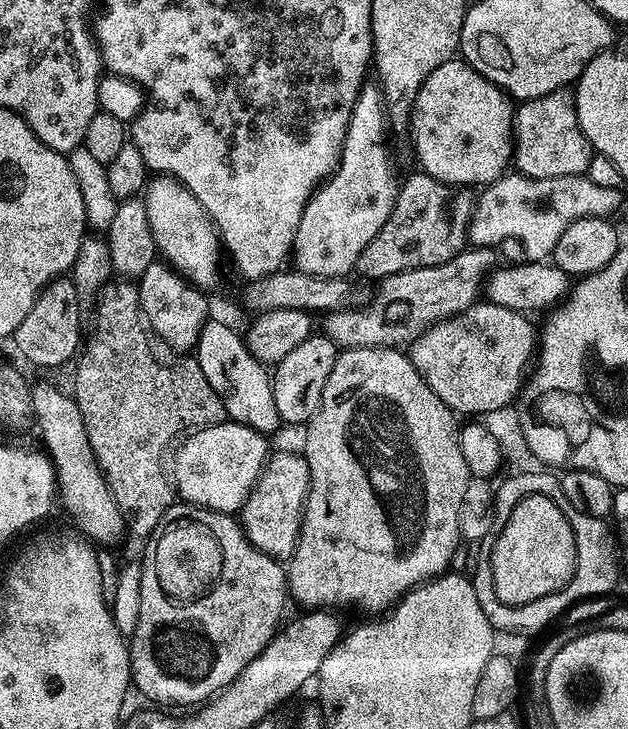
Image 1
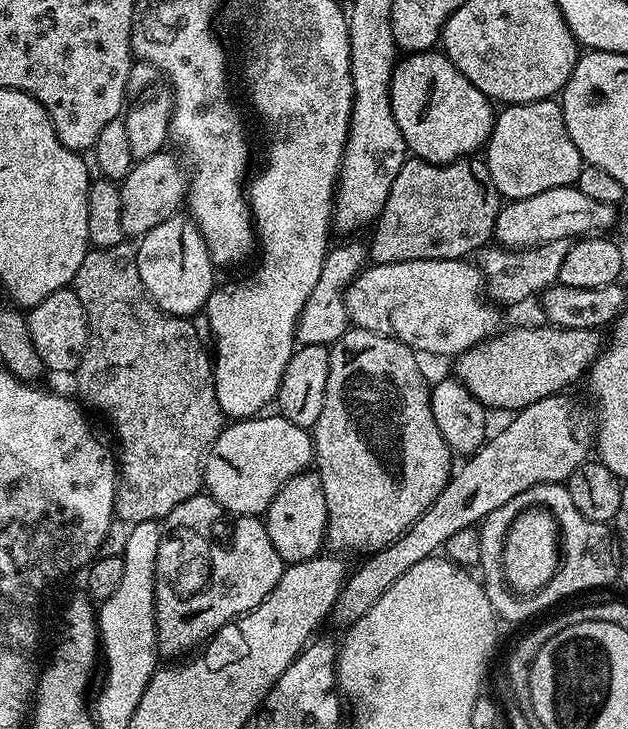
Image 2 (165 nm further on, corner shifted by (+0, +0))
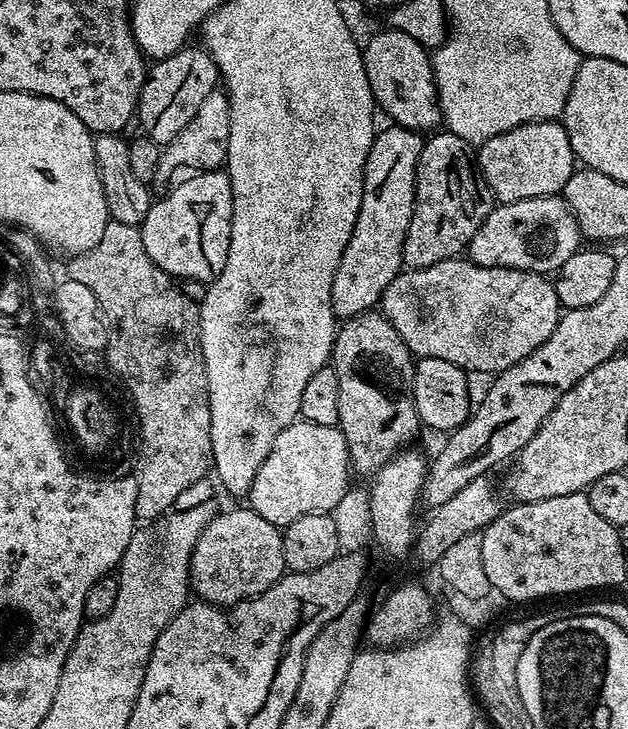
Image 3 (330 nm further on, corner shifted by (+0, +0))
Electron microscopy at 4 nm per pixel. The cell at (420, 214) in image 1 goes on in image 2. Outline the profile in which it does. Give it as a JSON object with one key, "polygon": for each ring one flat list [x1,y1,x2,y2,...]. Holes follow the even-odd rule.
{"polygon":[[415,158,405,159,402,170,398,170,398,178,394,178,394,186,390,186,390,194,386,198,386,206,380,211,379,216,374,221,376,229,372,232,372,244,367,245,368,254,372,264,393,264,394,262,414,262,415,260,462,260,471,257,473,254,479,253,493,239,494,236,494,207,488,201,488,196,484,193,485,181,479,180,487,177,488,166,483,159,465,158,463,160,452,160,448,164,431,164,425,160,417,160]]}

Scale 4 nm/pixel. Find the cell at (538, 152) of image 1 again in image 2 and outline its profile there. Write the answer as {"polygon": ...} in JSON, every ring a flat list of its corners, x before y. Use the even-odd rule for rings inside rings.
{"polygon":[[555,99,510,104,501,107,492,121,492,133,486,145,487,179,505,197,505,201,525,200,534,194,542,194,542,190,554,190,575,185,580,176,582,161,578,154,578,146,570,138,566,130,566,118,563,107]]}

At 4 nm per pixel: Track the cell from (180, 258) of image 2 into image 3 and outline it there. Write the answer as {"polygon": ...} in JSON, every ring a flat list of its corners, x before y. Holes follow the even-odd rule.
{"polygon":[[227,171,199,172,194,178,165,191,138,225,146,254,165,274,177,281,211,282,222,274,230,250,232,191]]}

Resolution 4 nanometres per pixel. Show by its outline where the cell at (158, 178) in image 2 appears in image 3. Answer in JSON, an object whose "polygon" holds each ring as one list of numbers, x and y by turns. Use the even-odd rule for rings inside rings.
{"polygon":[[217,90,206,94,202,106,194,113,194,118,186,122,186,126,169,144,163,145,155,187,167,190,177,184,194,178,199,172,217,171,228,159,228,143,230,142,230,102,228,93]]}

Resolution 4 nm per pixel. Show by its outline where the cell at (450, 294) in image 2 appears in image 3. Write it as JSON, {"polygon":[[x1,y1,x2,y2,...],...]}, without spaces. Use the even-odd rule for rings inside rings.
{"polygon":[[467,258,443,260,434,266,401,271,400,275,394,278,394,282,390,282,390,286,386,286,378,308,390,322,390,326,394,326,394,330,398,330,402,342,413,357,443,358,446,362,454,362,454,366,463,368,469,374,505,372,510,366,522,362,522,358,526,358,526,354,538,350,538,346,542,346,542,342,546,342,546,338,550,338,550,334,554,334,554,326,558,326,562,315,562,305,556,293,556,285,547,275,526,270,514,270,513,268,487,268,486,266,478,266]]}

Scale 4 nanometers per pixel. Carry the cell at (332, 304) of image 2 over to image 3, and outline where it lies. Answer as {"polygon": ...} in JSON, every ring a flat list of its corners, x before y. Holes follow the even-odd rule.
{"polygon":[[388,126,385,132,383,129,376,133,364,167,362,206,358,210,358,222,354,222,354,234,350,234,350,242,346,242,346,250,342,250,342,262,338,262,338,270,334,274,332,309,337,318,357,316,375,309,386,286,390,286,390,282,394,282,394,278,405,267,404,243,406,230,410,226,412,207,416,201,416,167,424,142,425,137,421,133,413,132,411,128]]}

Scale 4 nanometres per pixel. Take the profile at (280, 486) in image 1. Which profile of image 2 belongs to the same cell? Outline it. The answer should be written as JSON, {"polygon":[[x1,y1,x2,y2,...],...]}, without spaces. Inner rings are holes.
{"polygon":[[309,470,290,478,284,483,282,490,276,492,276,497,270,502,268,511,264,513,262,519,270,534,270,542,274,542,274,550,278,550,285,565,306,562,321,555,326,544,328,515,326,494,322,490,319,475]]}

